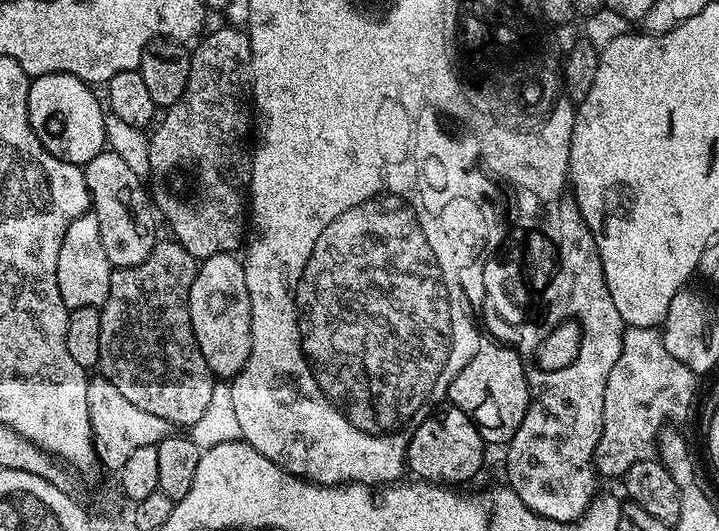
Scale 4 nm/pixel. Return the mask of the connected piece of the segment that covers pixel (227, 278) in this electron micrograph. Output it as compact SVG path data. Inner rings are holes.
M223 252L197 267L188 299L190 322L202 354L247 358L252 349L252 315L246 290L243 263L235 255Z

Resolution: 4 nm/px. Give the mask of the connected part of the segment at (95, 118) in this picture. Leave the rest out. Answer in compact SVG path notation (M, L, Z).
M51 72L45 76L37 76L29 83L28 86L28 117L30 118L30 126L34 130L34 134L42 142L42 146L52 156L57 156L59 160L65 160L67 164L75 164L77 166L83 166L89 164L92 159L96 157L100 152L105 151L106 137L104 135L104 117L106 115L105 109L102 107L102 100L95 96L93 89L89 85L85 84L83 80L79 80L77 76L71 76L65 72Z

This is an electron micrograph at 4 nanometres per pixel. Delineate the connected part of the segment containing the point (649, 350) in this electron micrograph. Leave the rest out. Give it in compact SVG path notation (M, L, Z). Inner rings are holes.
M625 327L622 354L618 354L618 362L606 378L602 434L594 461L597 473L620 478L634 462L653 459L658 452L658 437L667 425L664 423L673 420L680 424L691 414L696 380L697 373L666 350L664 337L657 329Z

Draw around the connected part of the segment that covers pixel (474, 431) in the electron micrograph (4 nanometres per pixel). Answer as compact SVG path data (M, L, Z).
M444 406L428 416L426 422L422 422L422 426L418 426L418 430L414 430L414 434L408 443L406 468L409 473L413 472L413 477L421 480L443 482L448 486L460 486L463 480L468 480L471 476L479 474L480 467L484 464L484 451L486 451L486 445L483 438L480 437L480 430L475 422L462 410Z

